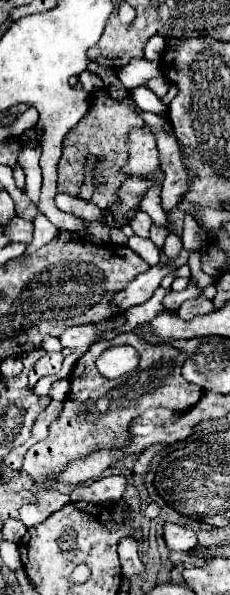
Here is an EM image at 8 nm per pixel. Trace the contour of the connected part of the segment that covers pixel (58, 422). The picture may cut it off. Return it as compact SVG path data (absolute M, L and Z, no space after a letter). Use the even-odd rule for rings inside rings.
M122 333L116 339L104 339L90 347L90 351L76 363L70 375L72 385L70 393L64 399L62 413L52 421L48 437L44 441L38 441L24 455L22 469L40 487L34 493L36 501L20 507L20 519L26 527L38 525L42 519L62 509L70 501L66 495L60 495L56 489L50 489L50 483L54 483L54 477L58 477L64 471L64 467L68 467L72 461L90 457L96 451L114 451L130 443L132 435L128 431L128 425L134 417L138 417L138 413L152 407L168 407L174 409L176 413L182 413L200 401L204 391L190 385L180 373L184 361L186 361L184 351L170 345L150 345L132 333ZM122 343L132 345L140 353L140 363L136 371L130 371L110 381L98 373L94 361L108 347Z

